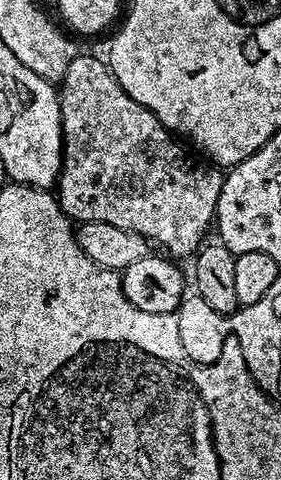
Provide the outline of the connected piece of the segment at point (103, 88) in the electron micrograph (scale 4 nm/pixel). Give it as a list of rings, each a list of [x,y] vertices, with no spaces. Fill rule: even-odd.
[[[85,55],[74,57],[72,63],[68,63],[68,71],[62,76],[60,88],[58,89],[58,102],[62,112],[62,172],[58,174],[56,196],[58,206],[60,206],[62,212],[74,223],[83,221],[112,223],[112,227],[124,227],[124,231],[136,231],[136,235],[145,237],[157,248],[159,245],[162,248],[159,250],[165,251],[171,258],[193,258],[203,244],[204,238],[202,236],[205,235],[206,228],[209,225],[211,228],[212,222],[215,220],[220,191],[222,190],[223,170],[207,163],[201,156],[191,152],[175,134],[163,127],[160,119],[156,119],[156,115],[152,111],[148,111],[148,107],[136,103],[136,99],[132,99],[132,95],[128,95],[128,91],[124,91],[124,87],[120,87],[116,75],[110,70],[109,64],[103,58],[101,61],[98,57],[85,57]]]

